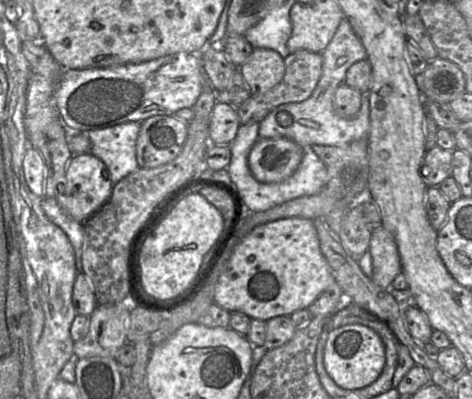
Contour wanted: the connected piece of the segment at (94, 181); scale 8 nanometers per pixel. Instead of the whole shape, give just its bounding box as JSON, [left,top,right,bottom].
[56,152,113,223]

